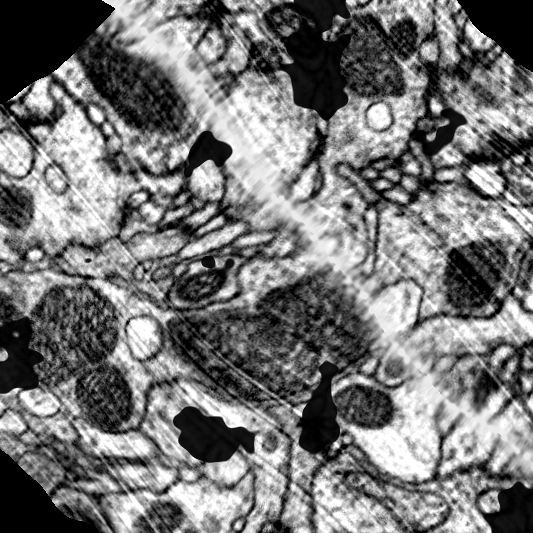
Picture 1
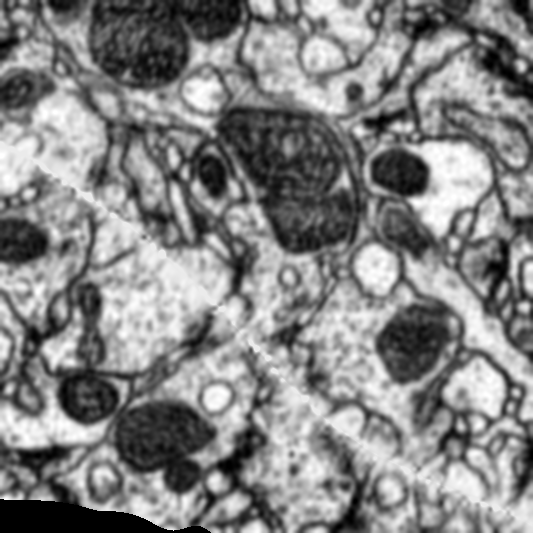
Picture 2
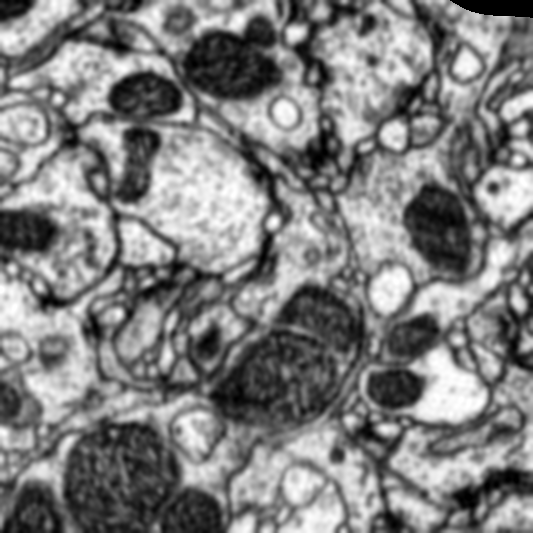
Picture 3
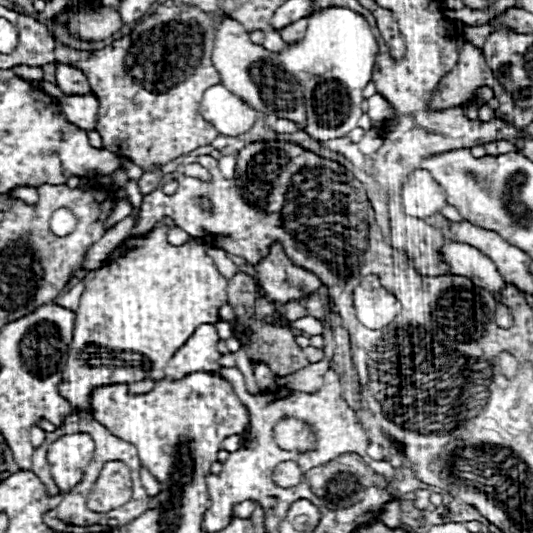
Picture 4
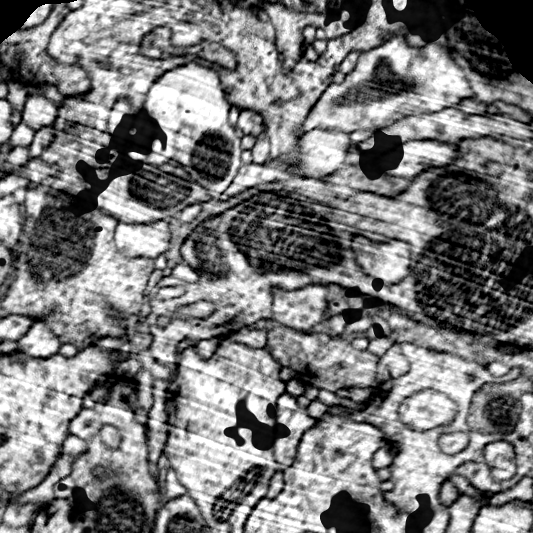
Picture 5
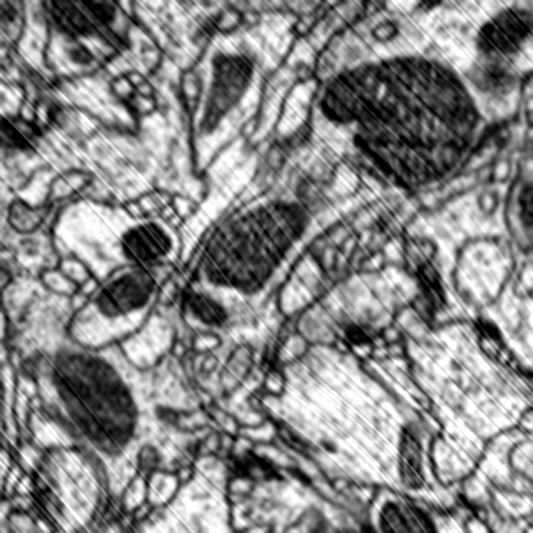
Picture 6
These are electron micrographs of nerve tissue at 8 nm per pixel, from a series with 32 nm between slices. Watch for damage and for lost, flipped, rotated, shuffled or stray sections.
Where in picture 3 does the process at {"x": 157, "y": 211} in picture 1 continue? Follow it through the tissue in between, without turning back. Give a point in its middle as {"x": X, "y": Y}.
{"x": 115, "y": 313}

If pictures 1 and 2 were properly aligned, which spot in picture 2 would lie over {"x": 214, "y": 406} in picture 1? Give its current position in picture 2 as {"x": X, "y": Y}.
{"x": 289, "y": 92}

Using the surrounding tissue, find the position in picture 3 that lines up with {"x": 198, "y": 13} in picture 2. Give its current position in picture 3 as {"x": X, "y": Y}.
{"x": 180, "y": 512}

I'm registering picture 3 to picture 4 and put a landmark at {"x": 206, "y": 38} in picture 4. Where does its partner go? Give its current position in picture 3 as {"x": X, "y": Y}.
{"x": 456, "y": 275}

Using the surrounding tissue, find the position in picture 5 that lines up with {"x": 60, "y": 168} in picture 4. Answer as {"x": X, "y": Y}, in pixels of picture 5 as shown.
{"x": 67, "y": 399}

